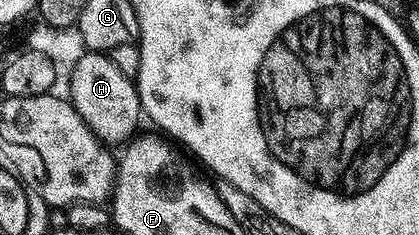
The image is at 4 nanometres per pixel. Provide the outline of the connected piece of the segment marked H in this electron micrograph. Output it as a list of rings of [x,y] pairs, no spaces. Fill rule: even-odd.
[[[87,51],[69,72],[69,79],[71,104],[100,143],[123,145],[136,134],[135,126],[138,125],[139,119],[141,120],[139,91],[135,88],[133,79],[117,69],[110,54]]]

